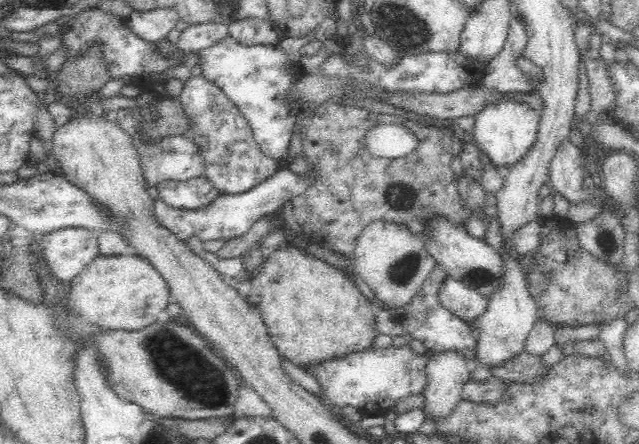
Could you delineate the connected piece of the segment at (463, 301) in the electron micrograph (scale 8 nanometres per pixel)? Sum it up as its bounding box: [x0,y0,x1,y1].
[441,279,489,323]

